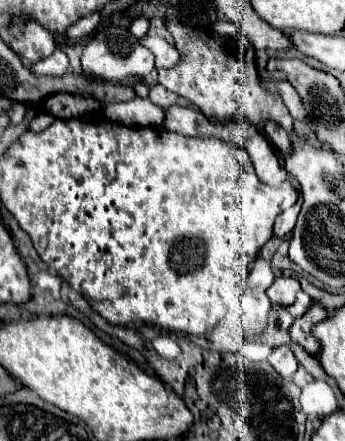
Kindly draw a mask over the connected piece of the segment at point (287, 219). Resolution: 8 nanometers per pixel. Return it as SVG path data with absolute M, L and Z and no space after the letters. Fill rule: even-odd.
M299 197L299 200L291 207L291 209L285 209L285 211L277 217L275 229L273 229L273 231L275 231L275 237L285 237L285 235L289 235L289 233L293 231L300 209L301 197Z

